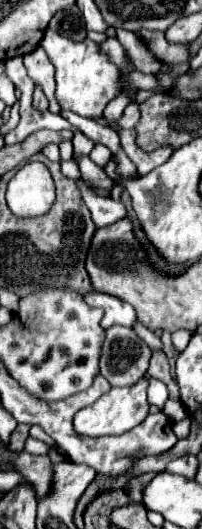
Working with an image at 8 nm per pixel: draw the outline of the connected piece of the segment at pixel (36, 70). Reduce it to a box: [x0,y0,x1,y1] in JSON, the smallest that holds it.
[24,46,61,114]

